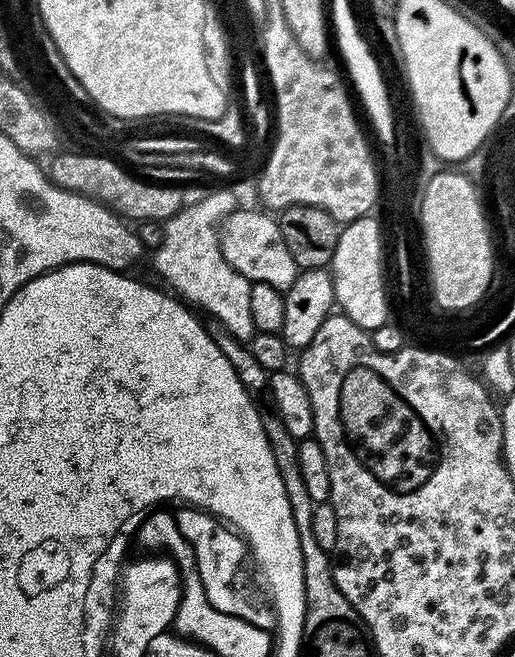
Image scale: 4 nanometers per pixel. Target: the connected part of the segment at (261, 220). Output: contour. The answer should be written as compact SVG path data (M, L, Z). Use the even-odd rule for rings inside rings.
M252 206L237 207L240 216L229 216L224 221L220 228L220 249L228 265L253 284L266 283L287 290L294 286L298 275L294 254L290 254L290 246L286 246L286 238L282 238L279 219L267 211L261 216L252 216L255 209Z

